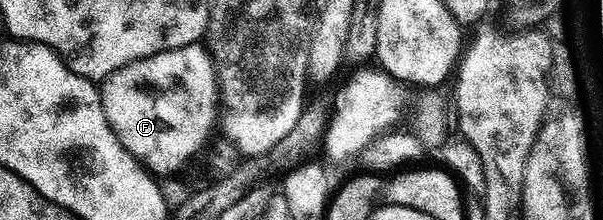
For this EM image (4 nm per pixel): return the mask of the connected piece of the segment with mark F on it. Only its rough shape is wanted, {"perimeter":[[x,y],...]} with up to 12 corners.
{"perimeter":[[206,46],[102,80],[105,117],[152,175],[208,146],[220,85]]}

